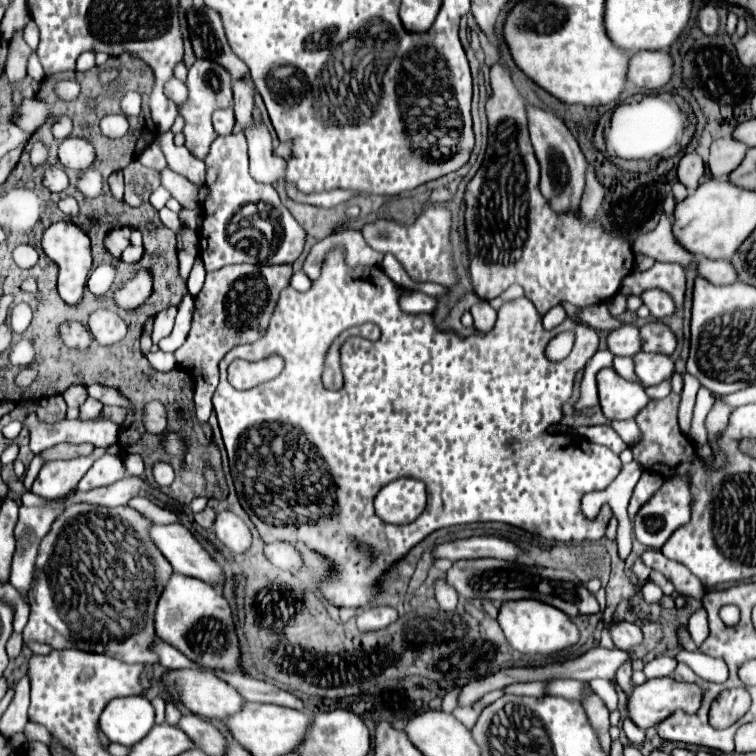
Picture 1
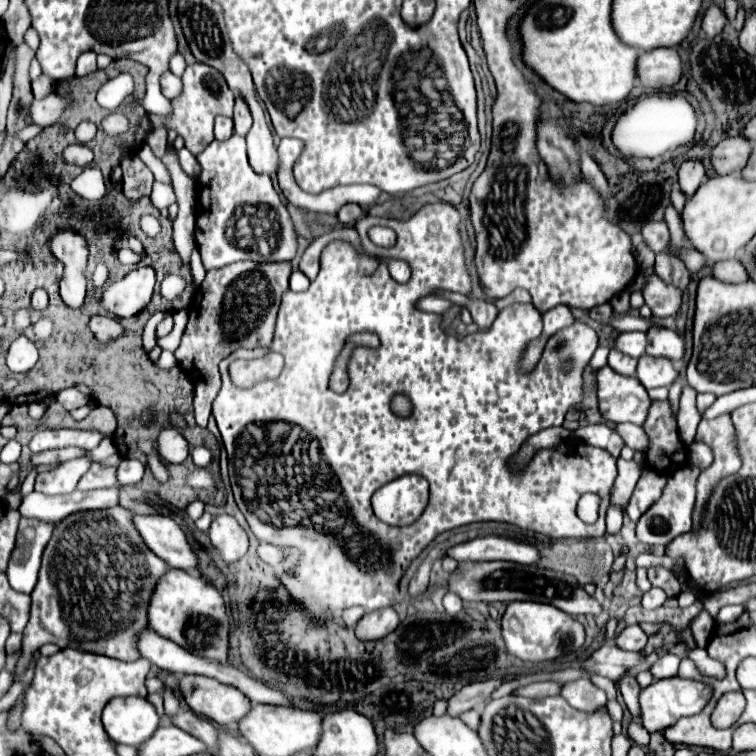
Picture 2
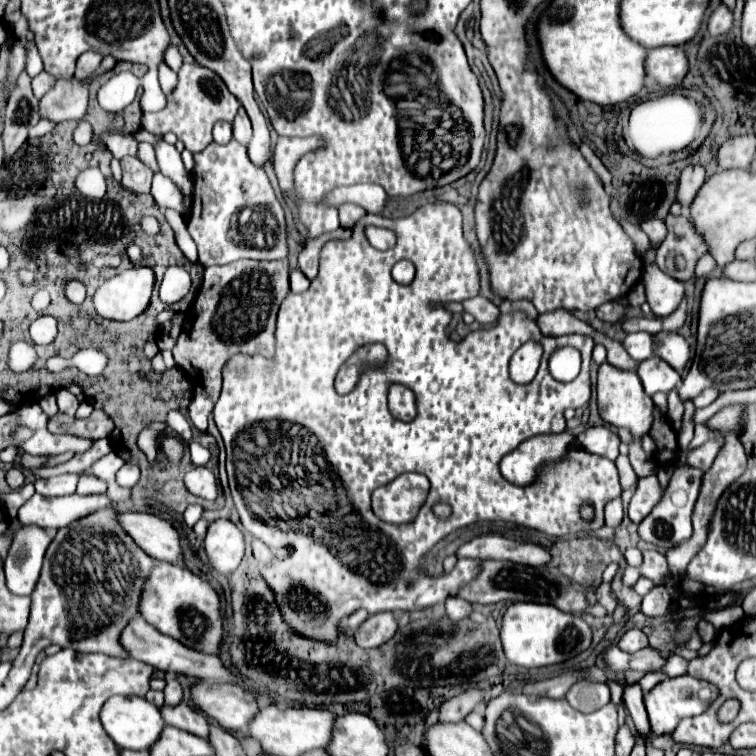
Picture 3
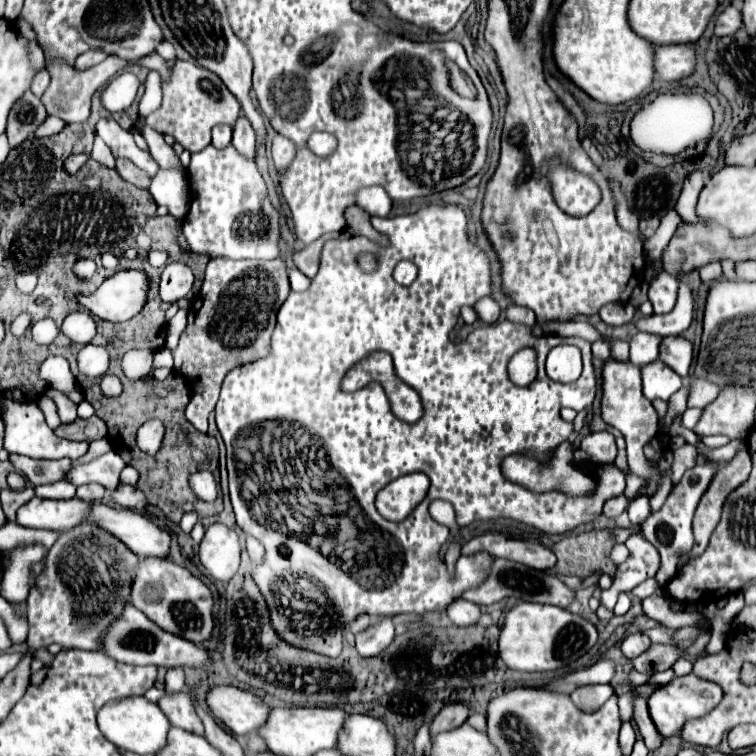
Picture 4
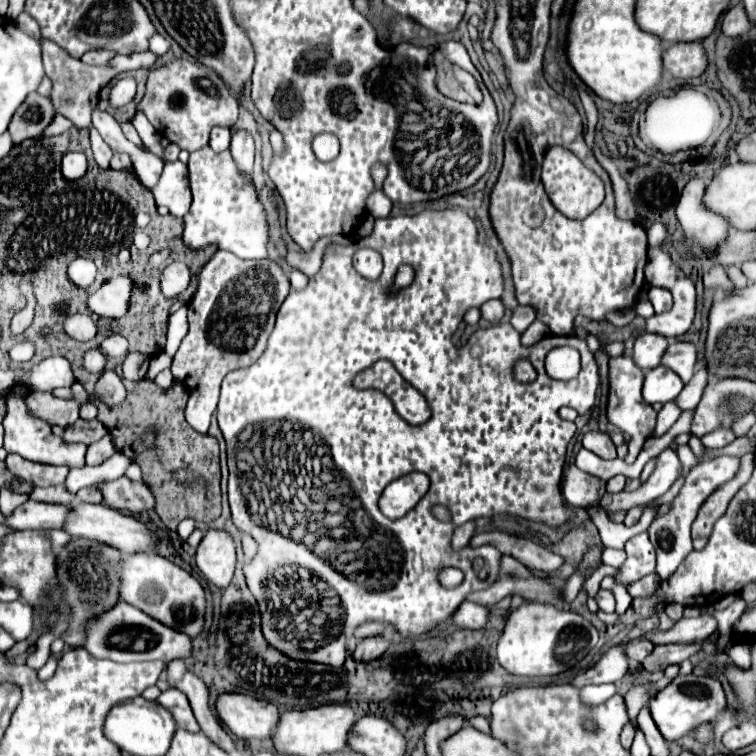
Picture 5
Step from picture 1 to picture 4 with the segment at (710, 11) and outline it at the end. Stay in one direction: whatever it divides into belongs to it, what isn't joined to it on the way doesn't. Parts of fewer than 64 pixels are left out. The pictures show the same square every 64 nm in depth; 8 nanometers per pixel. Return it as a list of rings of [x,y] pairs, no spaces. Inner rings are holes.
[[[726,6],[722,8],[722,12],[716,16],[716,24],[714,24],[714,34],[716,36],[728,36],[736,30],[742,28],[742,16],[734,6]]]

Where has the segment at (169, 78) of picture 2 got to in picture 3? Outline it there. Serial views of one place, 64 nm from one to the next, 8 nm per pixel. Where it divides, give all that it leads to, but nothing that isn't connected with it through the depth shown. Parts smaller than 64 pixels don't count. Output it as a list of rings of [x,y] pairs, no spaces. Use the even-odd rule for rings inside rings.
[[[166,64],[160,66],[160,85],[165,95],[171,93],[176,88],[176,72],[172,72]]]

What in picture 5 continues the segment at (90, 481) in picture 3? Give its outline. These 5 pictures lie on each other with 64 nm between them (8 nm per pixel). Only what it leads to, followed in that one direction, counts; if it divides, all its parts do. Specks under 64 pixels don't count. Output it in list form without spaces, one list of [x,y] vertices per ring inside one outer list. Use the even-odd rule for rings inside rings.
[[[98,486],[80,488],[80,490],[76,492],[76,496],[78,496],[78,500],[82,500],[82,502],[102,502],[102,492],[100,492]]]

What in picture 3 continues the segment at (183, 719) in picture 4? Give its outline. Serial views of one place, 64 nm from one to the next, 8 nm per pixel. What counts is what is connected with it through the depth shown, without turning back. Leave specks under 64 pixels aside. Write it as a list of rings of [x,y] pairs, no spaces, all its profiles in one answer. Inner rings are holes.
[[[178,704],[174,708],[170,706],[164,706],[162,708],[162,716],[164,716],[164,722],[170,724],[170,726],[176,726],[176,728],[182,728],[198,738],[204,738],[208,740],[208,734],[210,734],[210,726],[208,726],[208,718],[204,714],[200,714],[198,710],[192,710],[188,704]]]

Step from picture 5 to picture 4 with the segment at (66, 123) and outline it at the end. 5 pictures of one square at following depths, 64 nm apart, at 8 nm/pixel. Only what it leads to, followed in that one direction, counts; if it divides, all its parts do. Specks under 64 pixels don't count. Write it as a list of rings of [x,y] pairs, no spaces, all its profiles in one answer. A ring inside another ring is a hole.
[[[48,116],[47,119],[35,130],[34,136],[36,138],[43,138],[57,134],[62,130],[65,123],[58,118]]]

